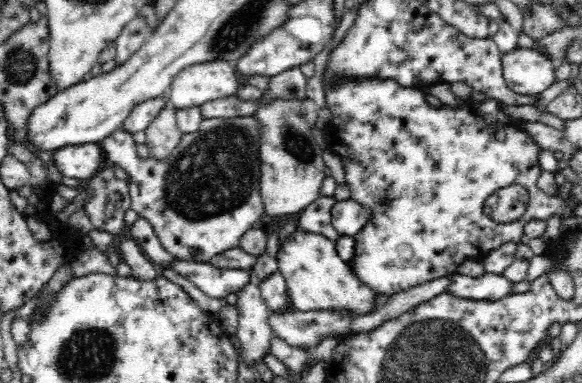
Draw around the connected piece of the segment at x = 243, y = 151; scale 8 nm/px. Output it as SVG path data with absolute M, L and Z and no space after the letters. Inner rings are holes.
M259 116L204 119L195 133L184 134L180 145L163 163L151 157L140 158L132 132L123 127L117 127L100 144L109 164L119 165L128 175L126 185L132 199L130 208L138 217L151 222L163 247L182 262L207 263L213 256L237 247L241 237L263 217L259 183L263 127Z

